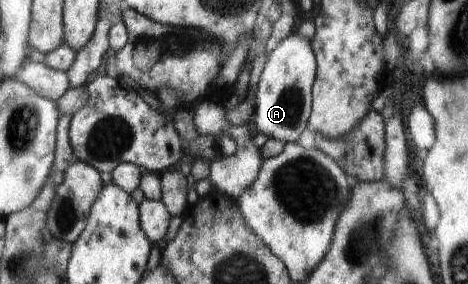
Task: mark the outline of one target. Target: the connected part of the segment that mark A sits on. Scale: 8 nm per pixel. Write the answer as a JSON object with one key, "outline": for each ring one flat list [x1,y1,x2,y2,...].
{"outline":[[298,33,279,42,266,57,255,92,256,106,251,117,253,131,283,142,296,142,303,129,309,125,313,111,313,87,317,74,317,61,310,42]]}

